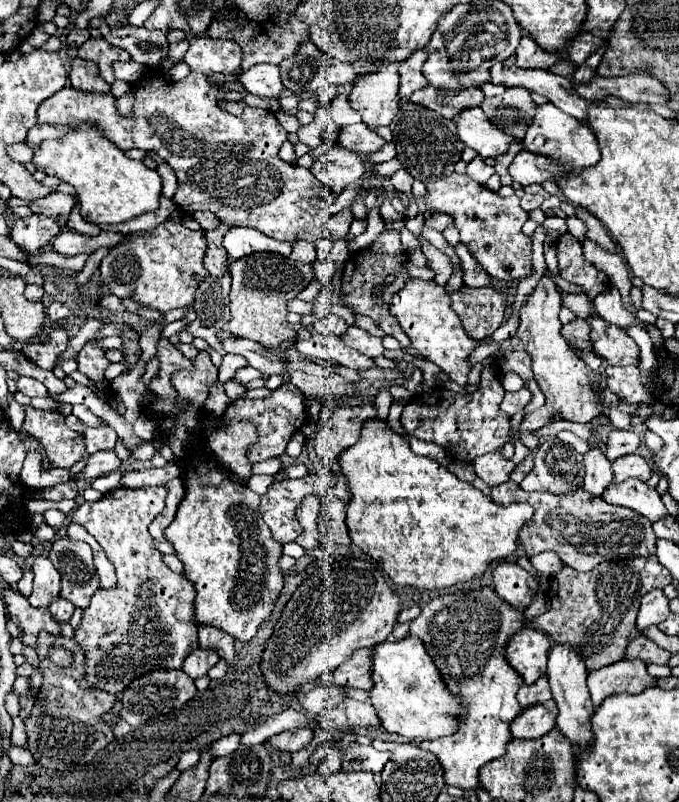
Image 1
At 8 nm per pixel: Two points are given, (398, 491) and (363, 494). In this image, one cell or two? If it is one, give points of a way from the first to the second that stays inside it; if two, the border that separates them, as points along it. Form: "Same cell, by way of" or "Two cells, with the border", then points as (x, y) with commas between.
Same cell, by way of (380, 486)

